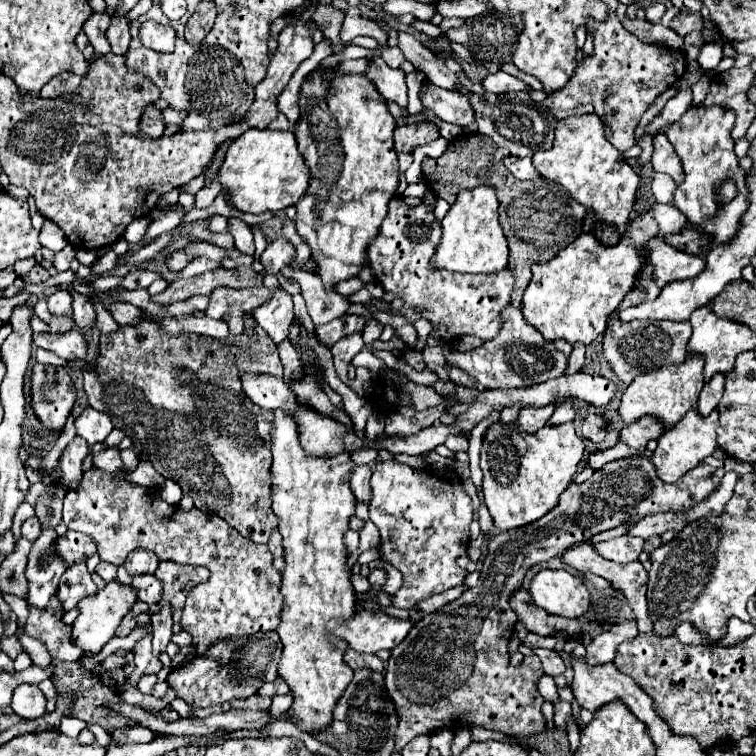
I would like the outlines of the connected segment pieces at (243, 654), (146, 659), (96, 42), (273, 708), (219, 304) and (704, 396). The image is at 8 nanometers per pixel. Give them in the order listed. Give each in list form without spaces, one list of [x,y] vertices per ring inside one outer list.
[[[257,632],[251,636],[237,636],[233,640],[221,640],[207,648],[205,654],[195,654],[187,664],[175,666],[169,672],[169,686],[191,708],[209,708],[235,698],[249,698],[257,690],[277,678],[277,664],[281,660],[283,644],[277,632]]]
[[[145,636],[133,648],[135,654],[135,670],[127,676],[127,684],[137,686],[139,680],[147,674],[157,674],[161,670],[161,662],[151,654],[151,636]]]
[[[95,12],[93,18],[89,18],[89,22],[85,22],[85,26],[83,26],[83,32],[89,38],[89,44],[95,48],[97,54],[111,52],[111,46],[105,38],[105,32],[107,32],[109,24],[111,24],[111,18],[107,16],[107,12],[103,12],[103,14]]]
[[[291,692],[286,695],[277,695],[272,699],[271,706],[269,708],[270,715],[273,720],[277,720],[277,716],[284,711],[291,708],[293,703],[293,695]]]
[[[263,285],[245,289],[217,288],[209,298],[211,302],[205,310],[207,316],[224,320],[228,327],[243,322],[244,329],[246,315],[252,316],[253,310],[261,306],[265,298],[271,298],[271,291]]]
[[[715,374],[711,378],[711,382],[705,384],[701,394],[699,394],[697,410],[701,412],[701,416],[707,416],[719,404],[719,400],[723,396],[723,390],[725,390],[725,374]]]

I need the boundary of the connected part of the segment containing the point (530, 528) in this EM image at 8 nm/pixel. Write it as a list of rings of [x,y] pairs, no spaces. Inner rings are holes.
[[[651,456],[613,460],[601,470],[595,470],[583,484],[573,482],[569,490],[561,494],[559,504],[537,522],[489,538],[489,554],[483,560],[479,576],[479,582],[483,584],[465,590],[457,600],[415,622],[405,642],[391,652],[385,670],[385,686],[401,714],[397,752],[401,752],[411,738],[433,734],[443,728],[461,730],[483,726],[519,738],[543,732],[545,716],[541,706],[545,700],[537,688],[545,674],[541,661],[536,655],[530,655],[520,666],[511,668],[507,652],[517,622],[517,614],[507,602],[513,590],[521,586],[525,572],[533,564],[563,554],[573,542],[585,542],[591,536],[629,520],[659,512],[687,512],[709,498],[723,476],[723,468],[701,462],[689,470],[689,474],[683,474],[679,482],[667,484],[659,478]]]

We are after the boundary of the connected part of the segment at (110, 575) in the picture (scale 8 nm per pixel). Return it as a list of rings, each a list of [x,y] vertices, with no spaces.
[[[99,562],[99,566],[95,568],[95,572],[105,580],[105,582],[113,582],[117,576],[117,566],[109,564],[109,562]]]

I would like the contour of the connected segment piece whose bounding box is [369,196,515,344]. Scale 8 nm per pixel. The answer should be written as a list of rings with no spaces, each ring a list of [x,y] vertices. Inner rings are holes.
[[[393,198],[381,234],[369,246],[369,262],[377,282],[385,288],[383,300],[403,298],[403,316],[413,322],[415,318],[427,318],[433,324],[433,332],[451,344],[463,334],[479,336],[481,340],[495,338],[501,328],[501,310],[511,300],[515,278],[505,268],[495,274],[457,274],[447,270],[435,270],[429,266],[437,244],[441,240],[441,224],[433,216],[433,224],[421,222],[421,212],[415,212],[403,202]],[[421,308],[421,312],[417,312]]]

